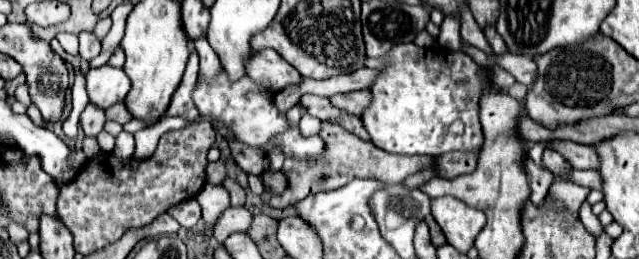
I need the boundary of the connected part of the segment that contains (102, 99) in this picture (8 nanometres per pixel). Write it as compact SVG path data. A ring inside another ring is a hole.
M103 65L99 69L89 69L85 79L87 79L89 101L101 109L107 109L113 103L123 101L131 89L131 83L125 71L113 69L109 65Z

